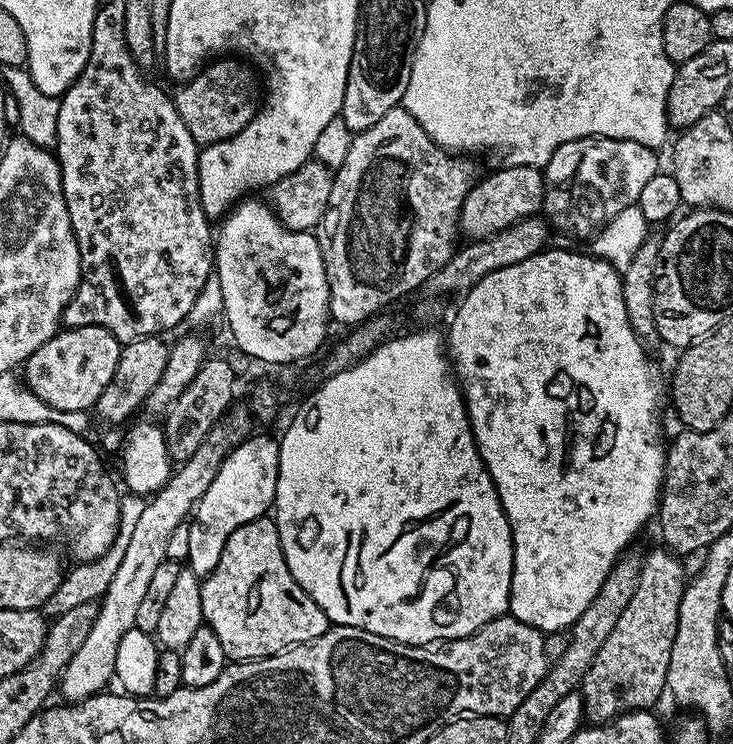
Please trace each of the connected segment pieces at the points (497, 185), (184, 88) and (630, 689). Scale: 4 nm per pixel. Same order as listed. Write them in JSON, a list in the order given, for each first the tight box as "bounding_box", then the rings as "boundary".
[{"bounding_box":[459,163,544,241],"boundary":[[[509,163],[505,168],[489,174],[485,180],[477,179],[466,194],[460,211],[459,231],[468,235],[469,241],[484,240],[488,236],[498,234],[528,216],[537,215],[544,207],[544,173],[534,166],[514,166]]]},{"bounding_box":[174,62,258,145],"boundary":[[[212,62],[191,80],[181,83],[174,92],[174,103],[186,130],[196,139],[197,145],[222,142],[238,130],[245,128],[256,117],[258,111],[258,76],[251,67],[227,68],[224,64]]]},{"bounding_box":[578,546,686,725],"boundary":[[[657,546],[649,556],[645,555],[642,559],[642,570],[638,578],[638,588],[634,590],[634,598],[630,598],[626,610],[622,610],[621,616],[618,618],[617,624],[614,625],[614,631],[610,633],[610,638],[606,638],[606,643],[602,645],[602,650],[598,650],[598,658],[594,658],[594,666],[590,666],[590,670],[586,670],[586,678],[580,685],[578,691],[584,698],[584,715],[589,725],[606,724],[610,720],[615,720],[617,716],[621,716],[623,712],[635,712],[637,710],[648,710],[660,700],[660,695],[665,695],[668,687],[668,671],[670,670],[670,650],[674,650],[674,634],[678,634],[678,606],[682,602],[682,594],[686,587],[686,576],[684,580],[684,564],[685,561],[677,556],[675,552],[668,551],[663,546]]]}]

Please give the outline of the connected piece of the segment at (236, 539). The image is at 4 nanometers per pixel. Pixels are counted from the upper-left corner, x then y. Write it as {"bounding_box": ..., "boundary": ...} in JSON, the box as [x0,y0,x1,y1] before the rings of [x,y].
{"bounding_box":[200,518,330,662],"boundary":[[[261,518],[246,522],[246,526],[238,526],[238,530],[226,538],[226,550],[222,550],[218,566],[203,577],[200,589],[204,624],[218,634],[218,642],[222,642],[222,650],[232,662],[260,660],[263,656],[285,652],[295,644],[305,644],[318,638],[330,626],[328,616],[320,609],[318,602],[314,602],[314,598],[298,586],[294,574],[290,574],[290,566],[286,566],[286,558],[282,554],[278,526],[272,518]]]}

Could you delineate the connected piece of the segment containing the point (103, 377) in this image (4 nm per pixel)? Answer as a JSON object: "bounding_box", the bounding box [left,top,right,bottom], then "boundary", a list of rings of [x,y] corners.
{"bounding_box":[23,326,121,413],"boundary":[[[102,326],[65,327],[42,346],[38,346],[31,358],[24,361],[23,383],[28,391],[54,410],[87,413],[95,409],[102,390],[110,386],[110,378],[114,378],[114,370],[118,366],[121,347],[114,334]]]}

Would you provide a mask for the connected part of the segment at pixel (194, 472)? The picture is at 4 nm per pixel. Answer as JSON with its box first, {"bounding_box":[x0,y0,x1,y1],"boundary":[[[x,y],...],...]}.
{"bounding_box":[58,408,249,701],"boundary":[[[238,408],[225,415],[208,435],[206,442],[198,446],[194,458],[179,465],[167,482],[157,492],[152,493],[147,501],[145,510],[140,515],[135,531],[131,535],[131,541],[127,544],[126,554],[123,555],[109,588],[105,590],[99,601],[100,609],[94,618],[94,626],[90,626],[90,634],[86,634],[86,642],[82,642],[78,654],[70,658],[70,662],[60,674],[58,692],[65,696],[63,698],[65,701],[85,700],[96,695],[97,692],[105,691],[113,683],[116,675],[118,642],[122,642],[122,634],[126,634],[136,626],[138,605],[142,603],[146,589],[150,587],[150,577],[158,571],[158,566],[162,566],[162,562],[168,559],[166,546],[169,545],[170,537],[178,526],[182,526],[191,517],[202,494],[210,490],[210,482],[214,482],[214,474],[218,474],[226,455],[223,444],[235,446],[249,435],[249,409]]]}

